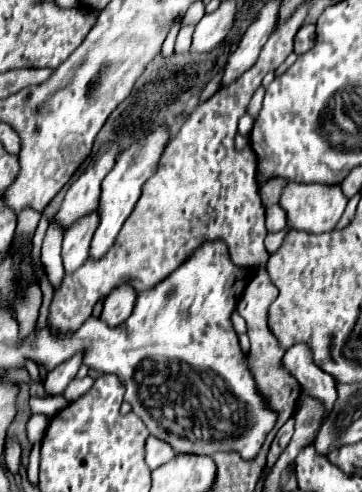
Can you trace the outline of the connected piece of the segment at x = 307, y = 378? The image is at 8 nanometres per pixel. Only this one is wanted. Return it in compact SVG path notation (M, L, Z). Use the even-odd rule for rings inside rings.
M297 343L291 349L287 349L285 352L285 367L301 383L303 395L311 395L311 397L321 399L327 407L327 413L329 413L333 403L335 403L335 393L337 393L335 379L329 373L325 373L321 367L315 365L309 345Z

